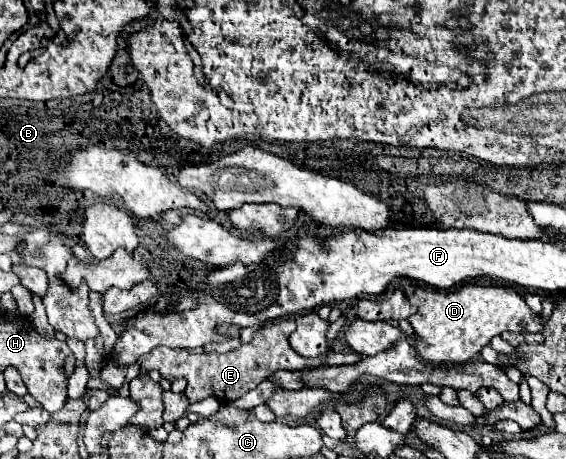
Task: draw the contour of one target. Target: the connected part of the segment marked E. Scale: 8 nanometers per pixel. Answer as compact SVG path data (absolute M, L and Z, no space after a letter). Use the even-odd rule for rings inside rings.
M279 318L271 320L267 326L259 328L251 342L237 346L235 350L227 354L193 354L189 350L179 350L179 348L167 348L159 346L153 348L143 360L137 360L141 366L141 374L147 374L151 370L159 370L163 378L175 380L175 378L185 378L187 388L185 396L189 402L199 402L207 396L213 396L221 402L231 402L243 396L247 390L255 388L259 380L279 372L279 370L307 370L307 368L319 368L319 366L339 366L339 364L351 364L353 352L351 354L339 354L339 352L327 352L319 358L303 358L299 356L293 348L289 348L289 332L295 330L295 320L293 318Z

